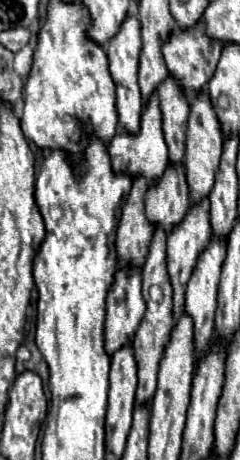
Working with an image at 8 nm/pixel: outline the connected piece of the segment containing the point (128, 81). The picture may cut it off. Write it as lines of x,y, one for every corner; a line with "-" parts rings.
128,16
122,22
120,32
108,42
106,46
106,56
110,62
110,76
116,84
116,108
120,116
120,128
126,130
128,134
138,134
140,130
140,114
142,114
142,98
140,98
140,88
138,88
138,56
142,50
140,42
140,22
136,16

